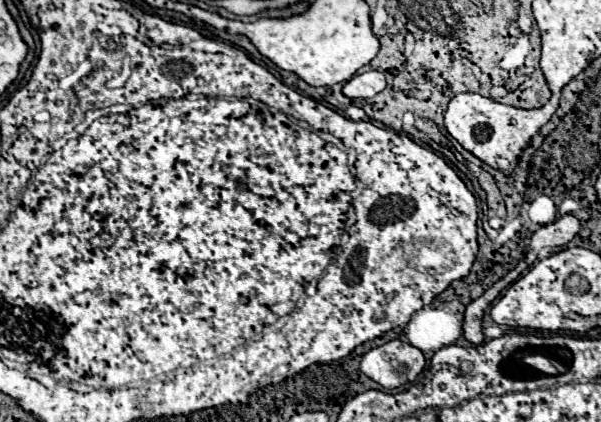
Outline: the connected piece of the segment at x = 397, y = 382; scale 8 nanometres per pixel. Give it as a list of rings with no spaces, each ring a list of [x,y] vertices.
[[[399,339],[371,349],[361,359],[361,373],[379,383],[383,389],[397,389],[415,381],[423,367],[423,353],[411,343]]]

